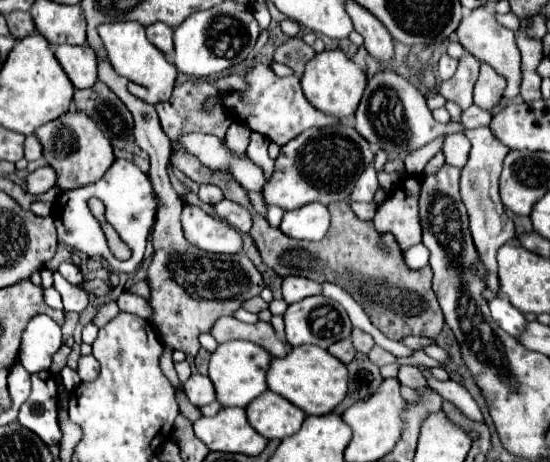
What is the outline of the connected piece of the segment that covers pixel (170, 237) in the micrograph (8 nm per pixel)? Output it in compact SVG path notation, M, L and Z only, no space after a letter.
M98 60L98 78L132 112L134 138L136 138L136 144L150 156L148 176L152 180L154 192L160 200L160 212L158 212L154 232L152 232L154 256L148 266L148 284L150 284L148 302L154 312L150 318L150 324L164 346L168 346L172 350L182 350L186 356L196 356L200 350L198 336L204 332L210 332L210 328L214 326L214 322L220 316L232 316L242 306L244 300L258 296L264 288L264 280L244 252L210 254L210 252L202 252L202 250L194 248L190 242L186 242L186 238L182 236L182 226L180 226L182 200L174 192L174 188L168 180L168 174L166 174L166 164L168 164L168 156L170 156L170 140L162 132L162 126L158 124L154 106L132 96L126 88L128 80L118 76L108 62Z

